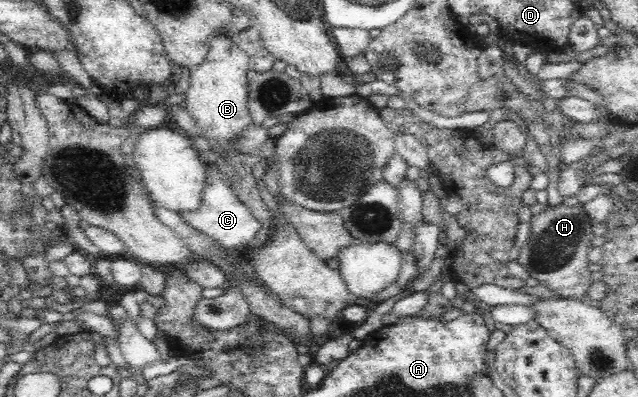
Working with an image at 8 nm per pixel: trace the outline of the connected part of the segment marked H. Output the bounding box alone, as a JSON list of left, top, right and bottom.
[517,202,596,300]

